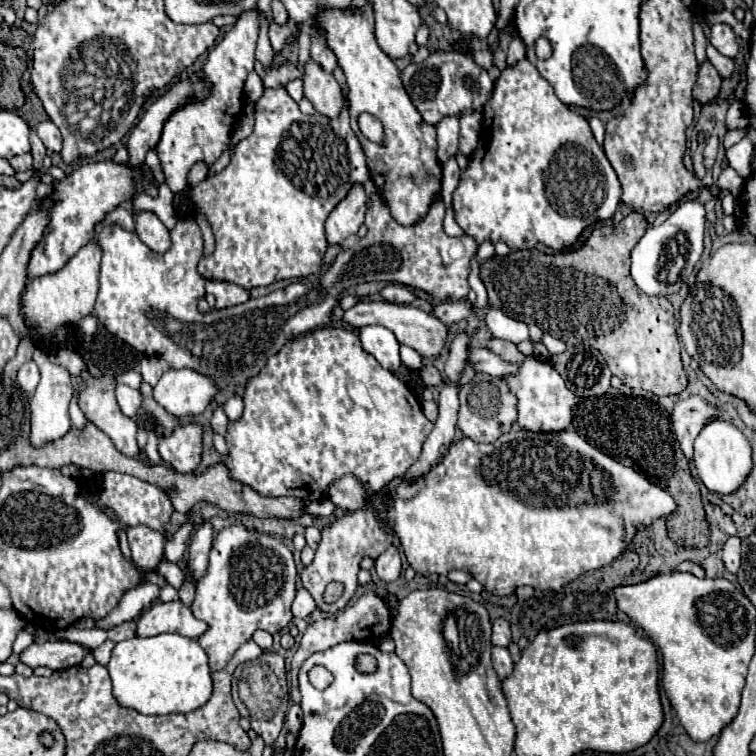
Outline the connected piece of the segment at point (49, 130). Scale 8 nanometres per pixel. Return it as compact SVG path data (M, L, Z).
M51 120L37 124L37 134L49 152L61 152L61 132Z

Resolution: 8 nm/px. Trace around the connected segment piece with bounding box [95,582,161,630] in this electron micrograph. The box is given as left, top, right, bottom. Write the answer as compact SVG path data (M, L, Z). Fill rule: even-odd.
M139 582L135 588L129 588L123 592L117 608L109 612L109 616L95 622L95 628L99 630L111 630L115 626L121 626L129 620L137 620L141 612L145 612L160 594L160 588L151 582Z

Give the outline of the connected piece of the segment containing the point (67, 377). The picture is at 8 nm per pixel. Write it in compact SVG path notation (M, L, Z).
M37 348L35 354L33 354L33 360L37 362L37 366L41 370L41 382L39 382L39 386L37 386L37 390L33 392L33 398L31 398L31 444L43 446L51 440L61 438L71 428L67 408L69 408L69 402L73 398L73 384L71 384L71 374L67 372L65 366L47 362L45 350Z

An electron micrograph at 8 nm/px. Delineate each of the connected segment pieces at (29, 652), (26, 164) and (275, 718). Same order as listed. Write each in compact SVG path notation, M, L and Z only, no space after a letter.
M51 640L41 644L35 642L21 652L21 662L31 668L47 666L51 670L65 670L71 666L79 666L89 652L93 650L83 648L81 644L75 642L61 642L61 640Z
M21 154L21 156L15 156L9 160L11 166L15 168L15 172L25 172L25 170L31 170L33 168L33 156L31 154Z
M263 652L257 660L243 662L235 668L233 674L233 702L243 718L251 722L251 728L263 738L265 746L273 746L283 720L285 712L289 710L289 686L285 676L285 660L275 652Z

